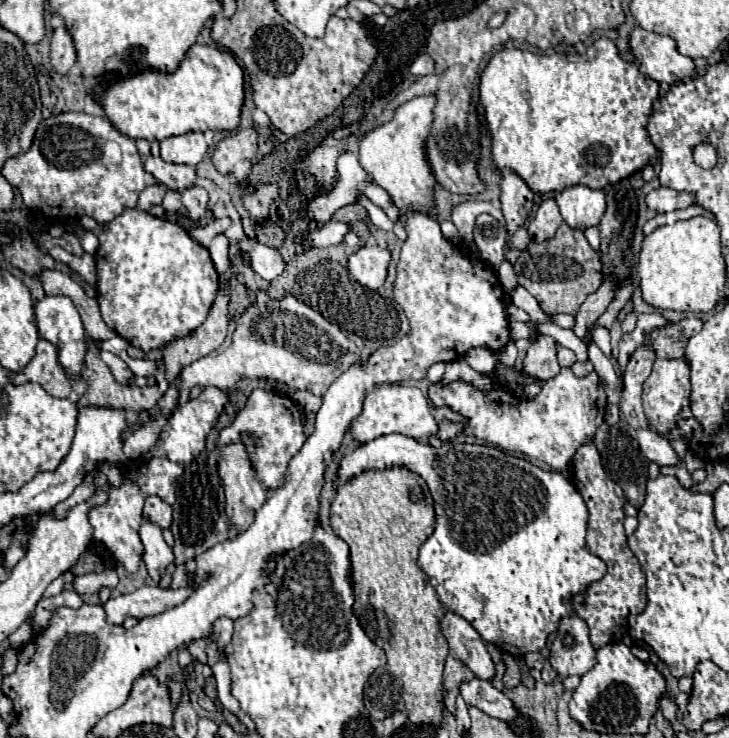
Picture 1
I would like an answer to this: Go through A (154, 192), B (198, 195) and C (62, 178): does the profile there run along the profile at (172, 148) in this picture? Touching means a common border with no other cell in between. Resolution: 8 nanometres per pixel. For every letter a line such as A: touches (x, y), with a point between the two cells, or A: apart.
A: apart
B: apart
C: apart

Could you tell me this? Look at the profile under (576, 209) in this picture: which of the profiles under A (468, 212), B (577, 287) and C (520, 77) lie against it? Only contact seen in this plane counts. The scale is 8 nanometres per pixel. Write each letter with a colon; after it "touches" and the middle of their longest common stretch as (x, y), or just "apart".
A: apart
B: touches (573, 227)
C: touches (579, 184)

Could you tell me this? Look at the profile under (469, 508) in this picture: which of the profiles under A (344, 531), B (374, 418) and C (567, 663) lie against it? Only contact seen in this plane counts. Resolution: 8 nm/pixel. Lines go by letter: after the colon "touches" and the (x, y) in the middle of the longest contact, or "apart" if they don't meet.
A: touches (434, 519)
B: touches (390, 433)
C: touches (559, 623)

